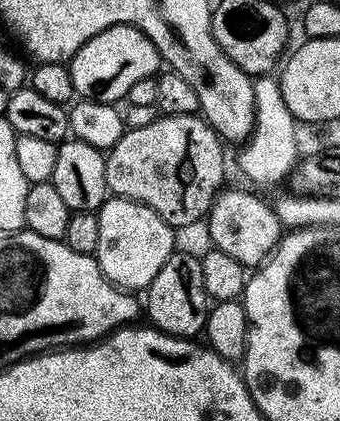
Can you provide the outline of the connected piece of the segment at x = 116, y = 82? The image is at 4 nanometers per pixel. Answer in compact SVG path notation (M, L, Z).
M112 26L99 32L68 63L73 92L78 99L120 103L139 80L154 77L162 69L161 54L151 40L134 26Z

